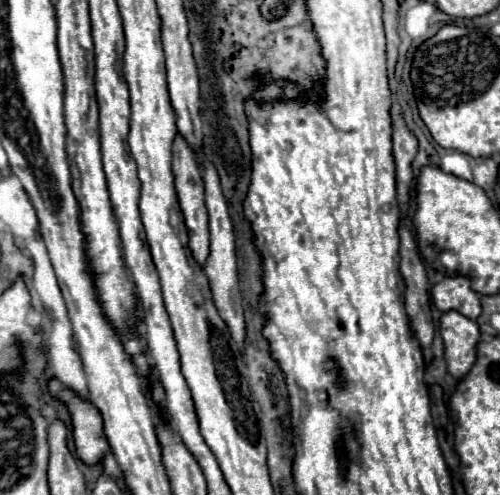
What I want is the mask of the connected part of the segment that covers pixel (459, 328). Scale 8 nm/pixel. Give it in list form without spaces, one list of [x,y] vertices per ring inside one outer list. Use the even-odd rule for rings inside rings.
[[[451,310],[441,316],[441,336],[449,374],[455,380],[463,380],[477,358],[477,344],[481,340],[479,326],[475,320]]]

